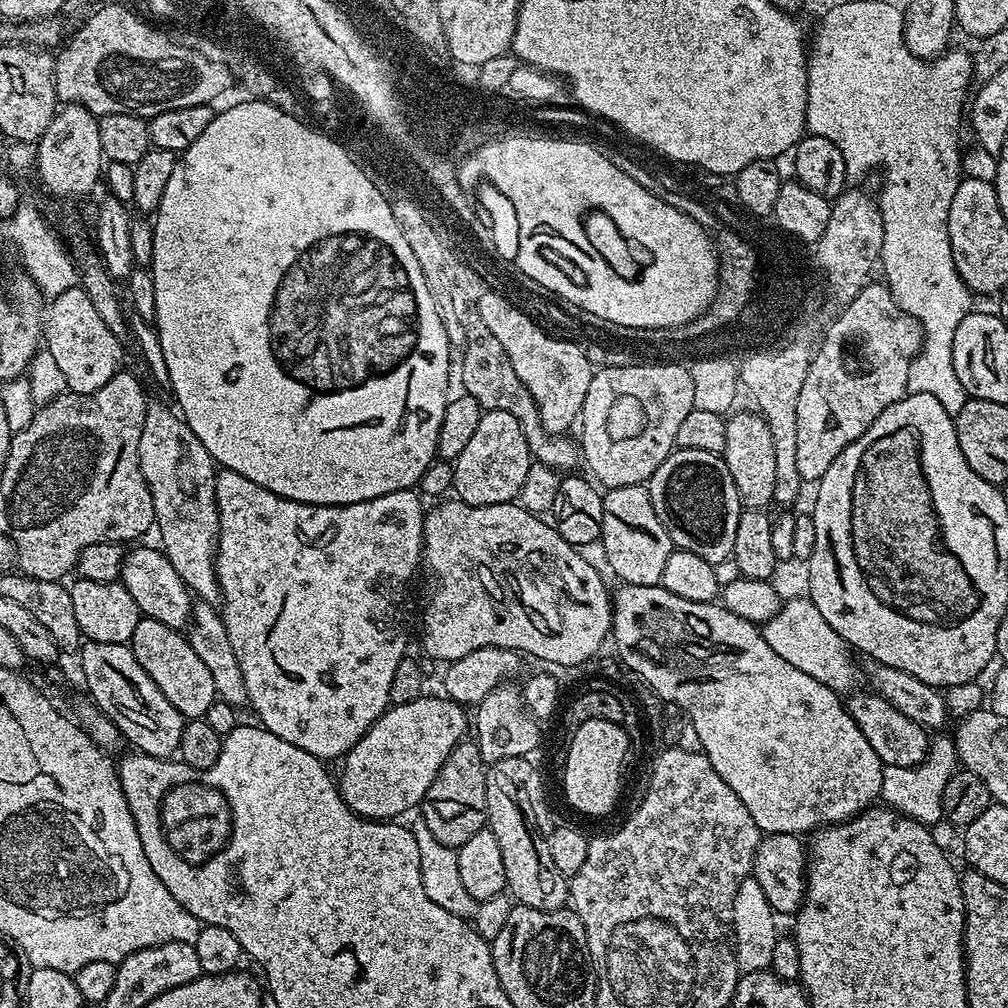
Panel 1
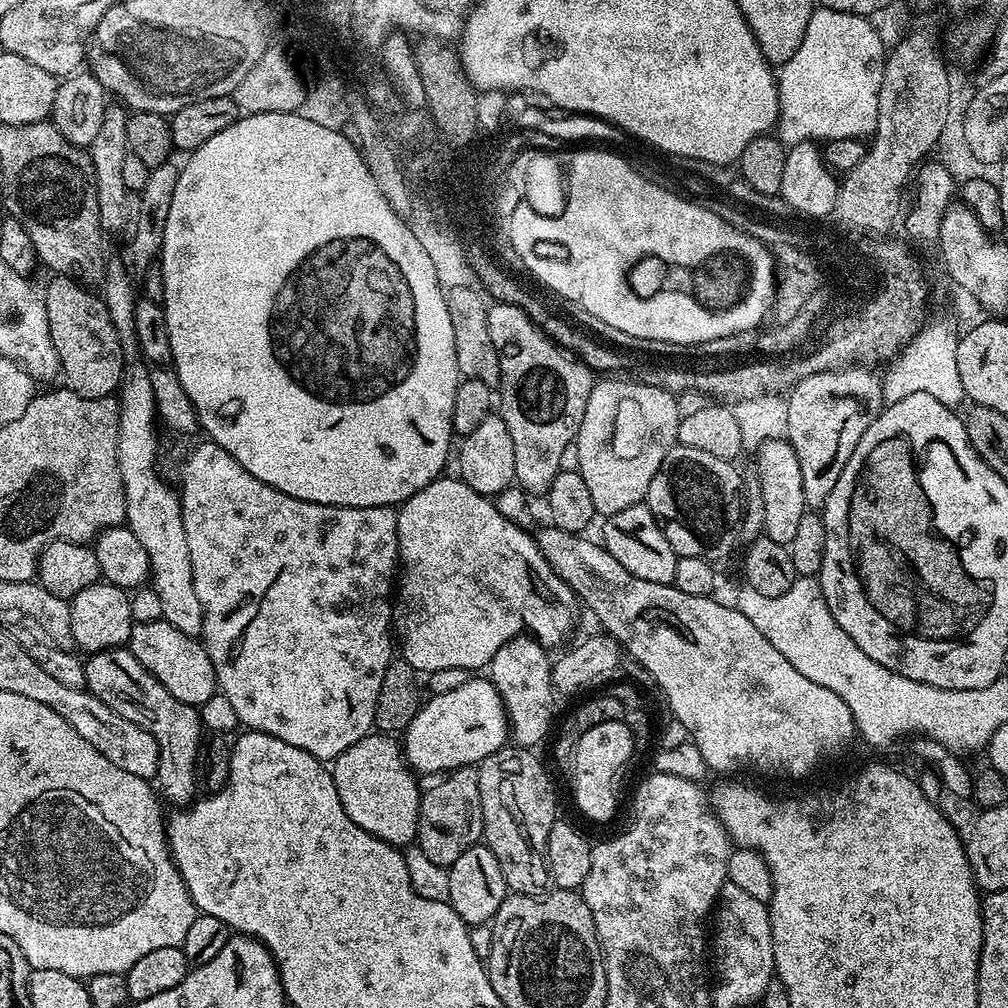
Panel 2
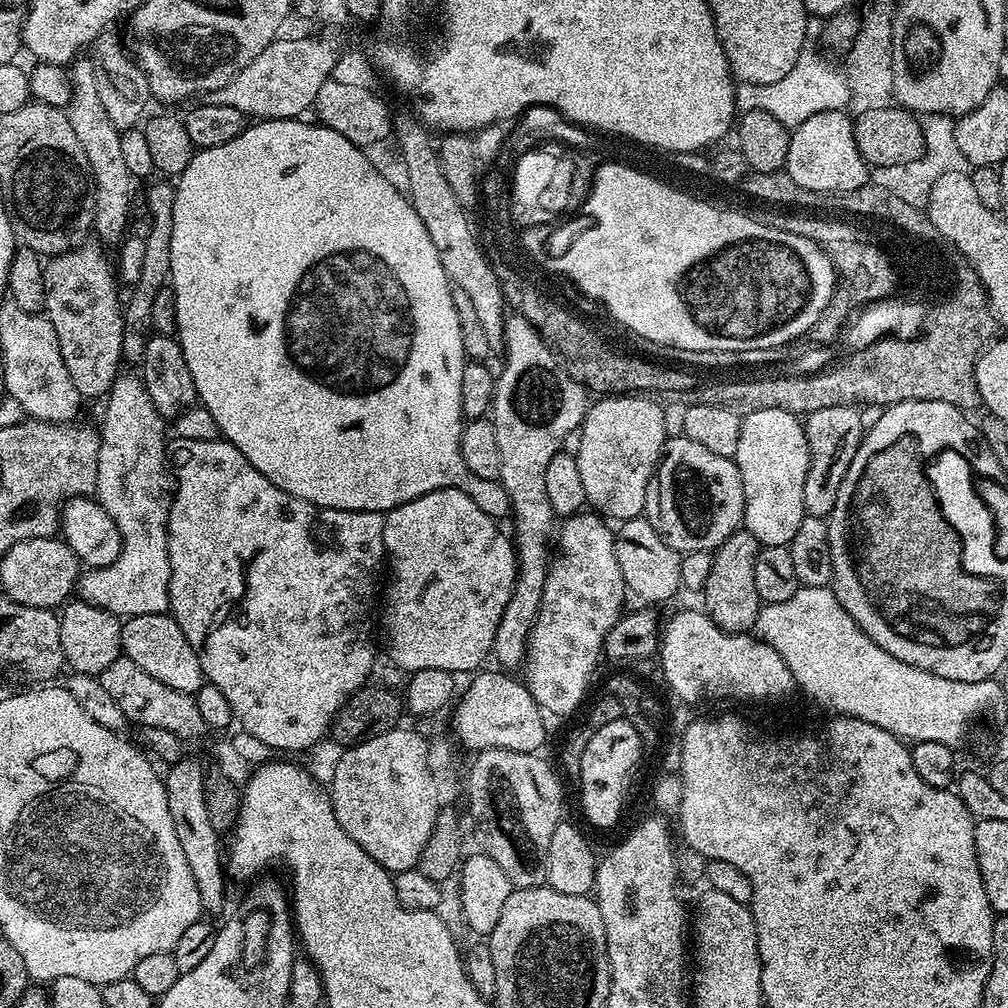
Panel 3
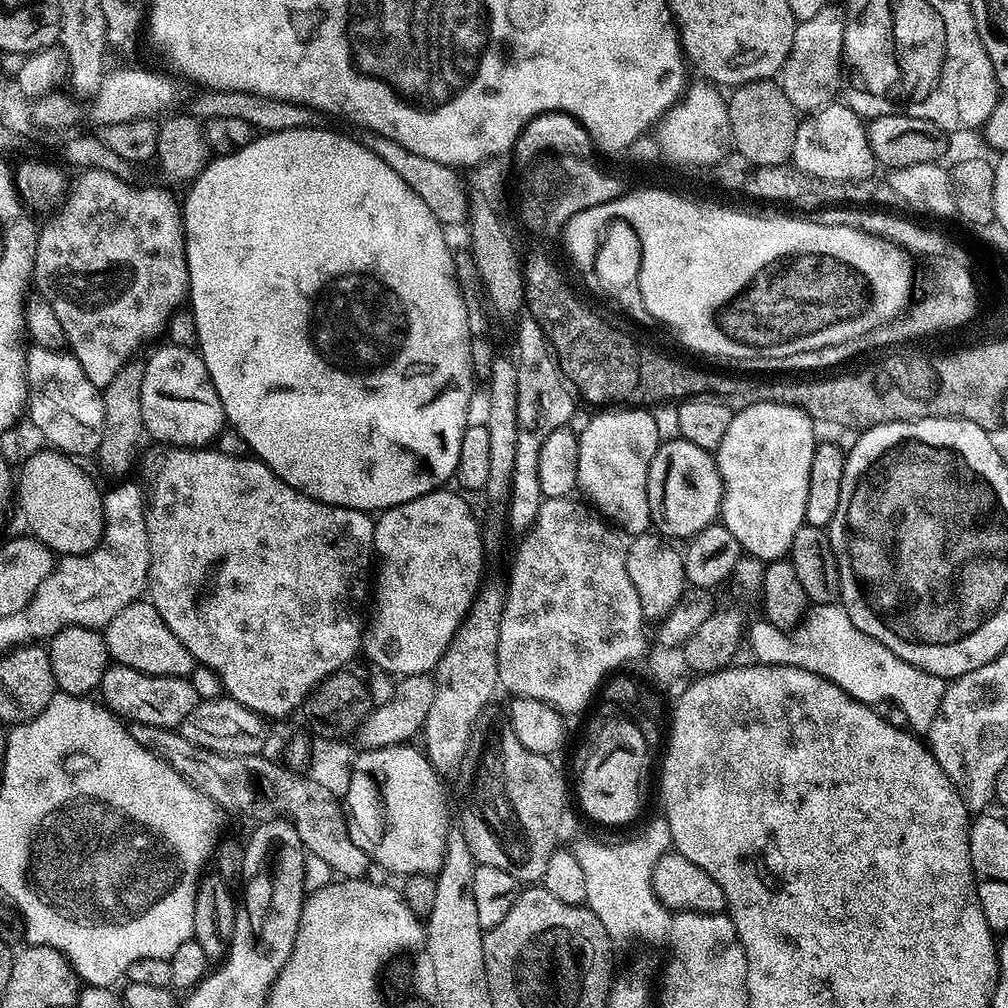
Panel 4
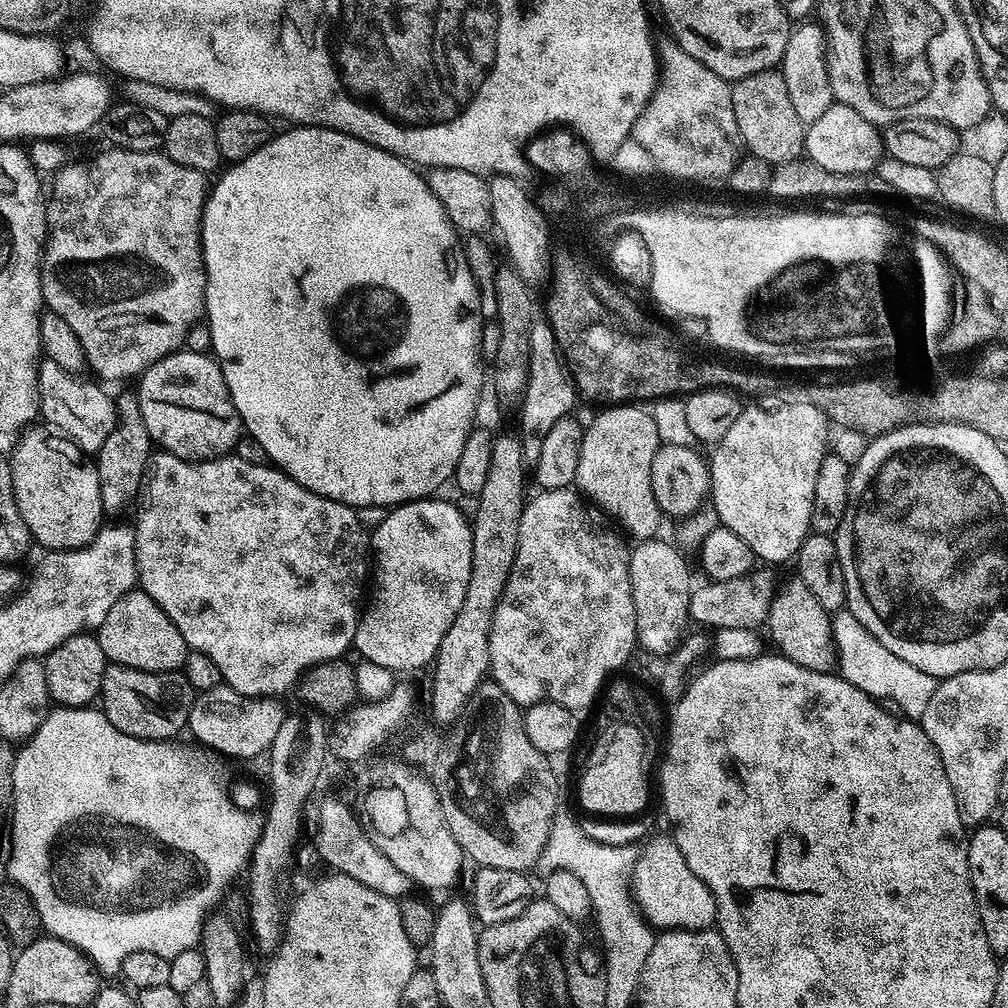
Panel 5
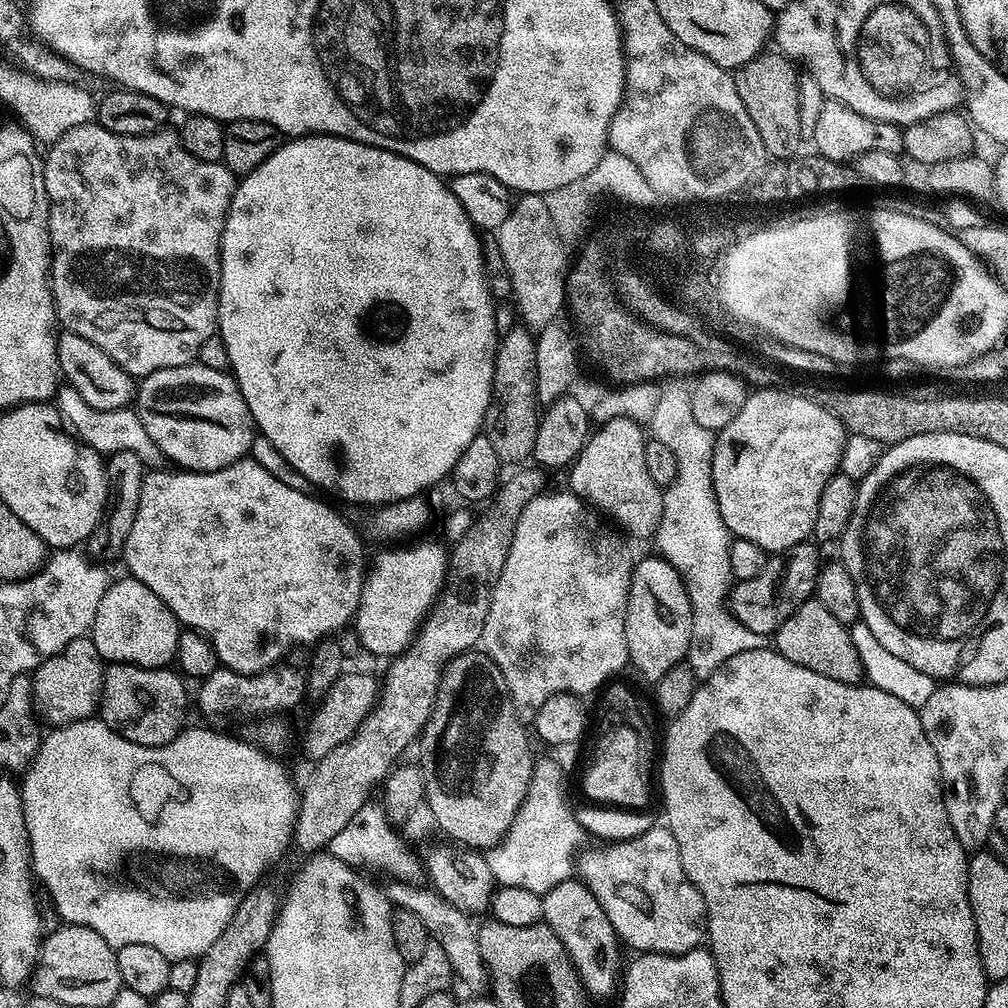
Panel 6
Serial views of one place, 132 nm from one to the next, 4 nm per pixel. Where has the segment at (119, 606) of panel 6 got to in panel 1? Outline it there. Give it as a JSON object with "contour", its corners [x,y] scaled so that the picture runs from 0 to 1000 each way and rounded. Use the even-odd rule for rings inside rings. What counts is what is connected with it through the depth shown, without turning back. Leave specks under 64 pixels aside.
{"contour":[[[141,613],[137,621],[133,621],[133,629],[129,636],[133,653],[137,653],[137,661],[149,669],[153,681],[165,688],[165,696],[173,700],[185,712],[200,712],[204,704],[215,694],[212,672],[208,664],[200,658],[200,653],[192,649],[186,630],[182,626],[161,621],[161,617]]]}

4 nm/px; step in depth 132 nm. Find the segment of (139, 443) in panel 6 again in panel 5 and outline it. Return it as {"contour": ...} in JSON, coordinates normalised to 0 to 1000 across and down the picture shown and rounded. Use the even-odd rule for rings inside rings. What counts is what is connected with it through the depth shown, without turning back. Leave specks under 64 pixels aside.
{"contour":[[[41,356],[38,371],[39,412],[42,417],[44,413],[45,422],[51,423],[60,432],[74,438],[80,448],[94,450],[99,447],[101,438],[105,438],[105,435],[109,435],[109,431],[115,426],[115,398],[98,385],[98,380],[90,381],[87,377],[79,376],[83,375],[62,367],[62,363],[58,363],[54,358]]]}

